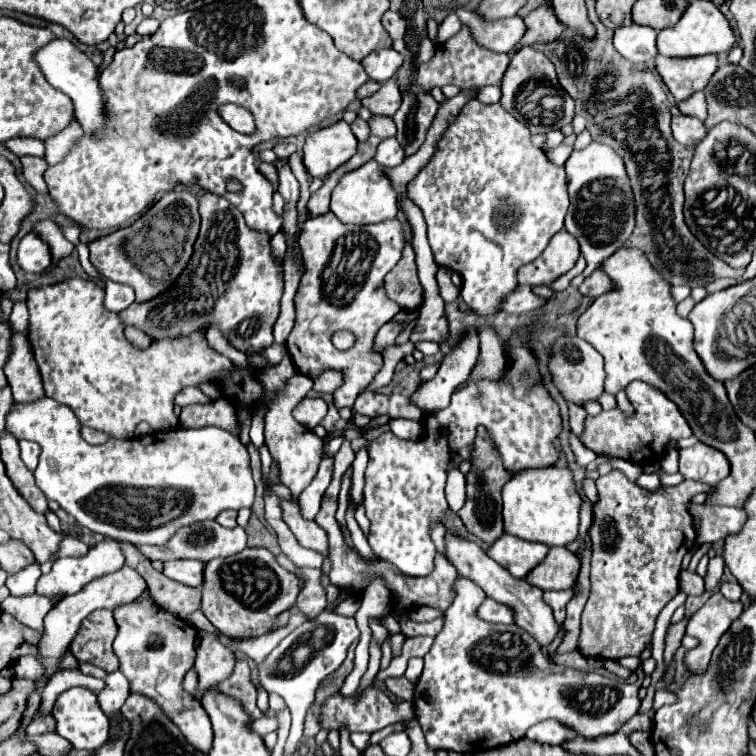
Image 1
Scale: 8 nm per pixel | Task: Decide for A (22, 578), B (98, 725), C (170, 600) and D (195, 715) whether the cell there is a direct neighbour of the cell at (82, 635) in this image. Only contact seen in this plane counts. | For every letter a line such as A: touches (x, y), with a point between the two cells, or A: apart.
A: apart
B: apart
C: apart
D: touches (114, 639)

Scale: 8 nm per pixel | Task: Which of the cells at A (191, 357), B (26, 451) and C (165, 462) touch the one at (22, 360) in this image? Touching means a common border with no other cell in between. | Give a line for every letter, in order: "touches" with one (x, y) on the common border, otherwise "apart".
A: touches (36, 363)
B: apart
C: touches (29, 400)

